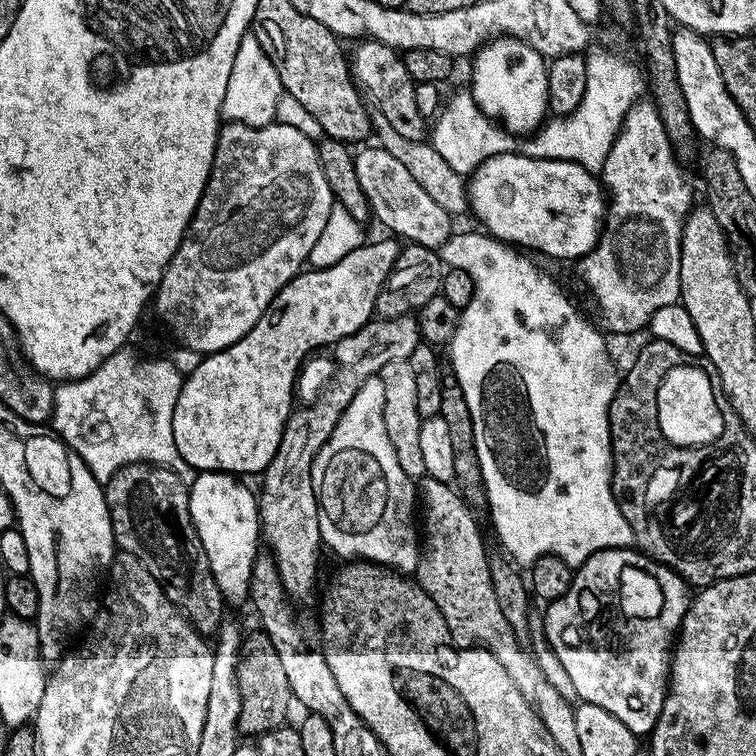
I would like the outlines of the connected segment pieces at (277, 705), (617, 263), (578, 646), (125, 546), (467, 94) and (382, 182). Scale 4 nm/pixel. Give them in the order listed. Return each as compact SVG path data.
M262 630L248 632L240 643L240 661L236 667L238 694L242 698L242 710L238 710L238 731L241 737L259 738L275 728L285 727L288 711L294 708L290 681L286 678L286 666L274 650L274 642Z
M644 98L632 105L632 109L624 115L624 124L620 128L620 133L616 135L616 141L612 143L610 154L606 158L602 169L602 183L606 189L606 215L604 217L604 227L600 233L600 241L586 255L581 256L578 261L580 267L580 280L588 287L588 292L592 295L592 300L596 303L596 308L600 311L600 316L604 319L603 327L609 333L612 332L636 332L639 328L647 329L652 323L652 316L662 310L662 306L670 306L677 303L680 298L680 259L682 258L682 230L684 229L684 217L688 215L693 207L692 192L688 189L688 180L684 177L684 172L680 169L680 164L676 161L674 141L668 137L666 126L662 124L662 118L656 112L656 106L651 99Z
M635 547L607 548L601 552L596 552L586 563L579 565L572 577L570 590L566 590L566 594L562 594L562 598L551 601L545 607L548 609L543 609L544 633L554 650L554 654L558 654L558 662L562 662L566 674L570 674L570 682L574 682L577 697L585 704L602 706L602 710L610 710L610 714L614 714L614 718L618 718L618 722L625 724L637 738L647 737L653 726L658 722L658 714L662 714L664 697L670 679L670 649L677 639L680 624L683 622L685 614L688 613L690 603L690 592L688 596L688 591L690 591L689 585L675 570L667 568L664 564L659 564L657 560L644 555Z
M141 462L119 468L109 478L104 497L117 549L134 554L154 574L172 605L188 617L201 636L208 638L225 619L226 601L190 518L189 491L189 485L177 472L159 464Z
M471 91L460 92L452 101L443 105L442 111L435 117L430 128L430 142L442 159L455 172L471 174L482 162L494 158L498 154L517 151L517 137L507 132L501 124L488 117L474 102Z
M379 146L363 148L359 149L361 152L355 153L355 162L362 194L371 204L371 215L376 220L380 219L392 231L389 233L405 241L440 249L449 236L453 235L454 217L442 210L442 206L438 206L438 202L434 202L434 198L430 198L430 194L426 194L426 190L422 190L418 182L414 182L414 178L406 171L406 166L402 166L402 162L394 158L394 154Z

